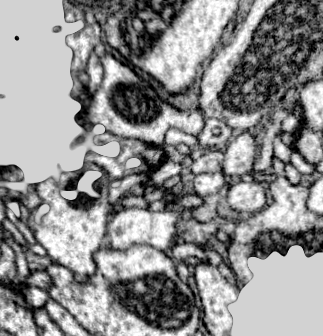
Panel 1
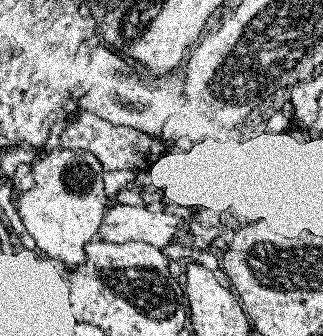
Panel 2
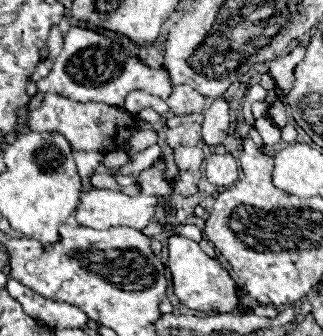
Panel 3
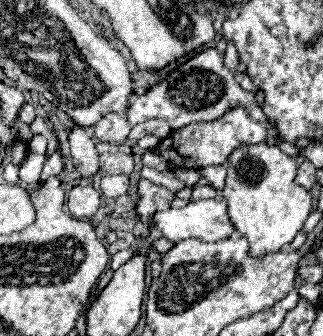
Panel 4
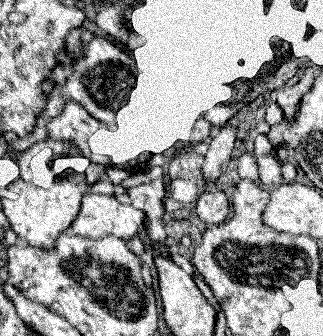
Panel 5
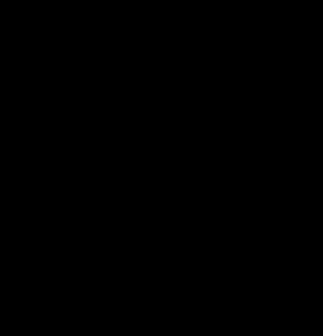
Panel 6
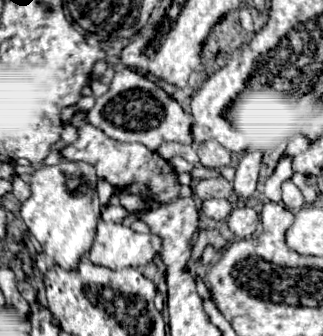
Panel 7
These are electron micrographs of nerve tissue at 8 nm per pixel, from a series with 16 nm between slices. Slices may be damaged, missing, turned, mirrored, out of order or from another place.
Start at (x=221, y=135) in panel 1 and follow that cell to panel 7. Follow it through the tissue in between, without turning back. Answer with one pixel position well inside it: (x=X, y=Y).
(x=212, y=155)

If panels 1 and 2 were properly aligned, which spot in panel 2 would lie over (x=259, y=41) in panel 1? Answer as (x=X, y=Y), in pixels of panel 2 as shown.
(x=250, y=37)

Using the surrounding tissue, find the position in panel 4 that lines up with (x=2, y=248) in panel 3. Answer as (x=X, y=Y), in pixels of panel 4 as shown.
(x=302, y=261)

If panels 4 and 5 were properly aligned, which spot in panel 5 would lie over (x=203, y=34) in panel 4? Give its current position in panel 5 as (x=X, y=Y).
(x=108, y=25)

